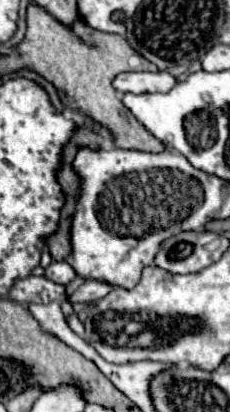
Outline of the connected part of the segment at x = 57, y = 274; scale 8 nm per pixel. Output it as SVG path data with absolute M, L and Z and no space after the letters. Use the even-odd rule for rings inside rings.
M52 261L48 267L46 267L46 273L44 273L46 279L54 281L54 283L60 283L60 285L68 285L76 273L74 269L66 263L66 261Z

